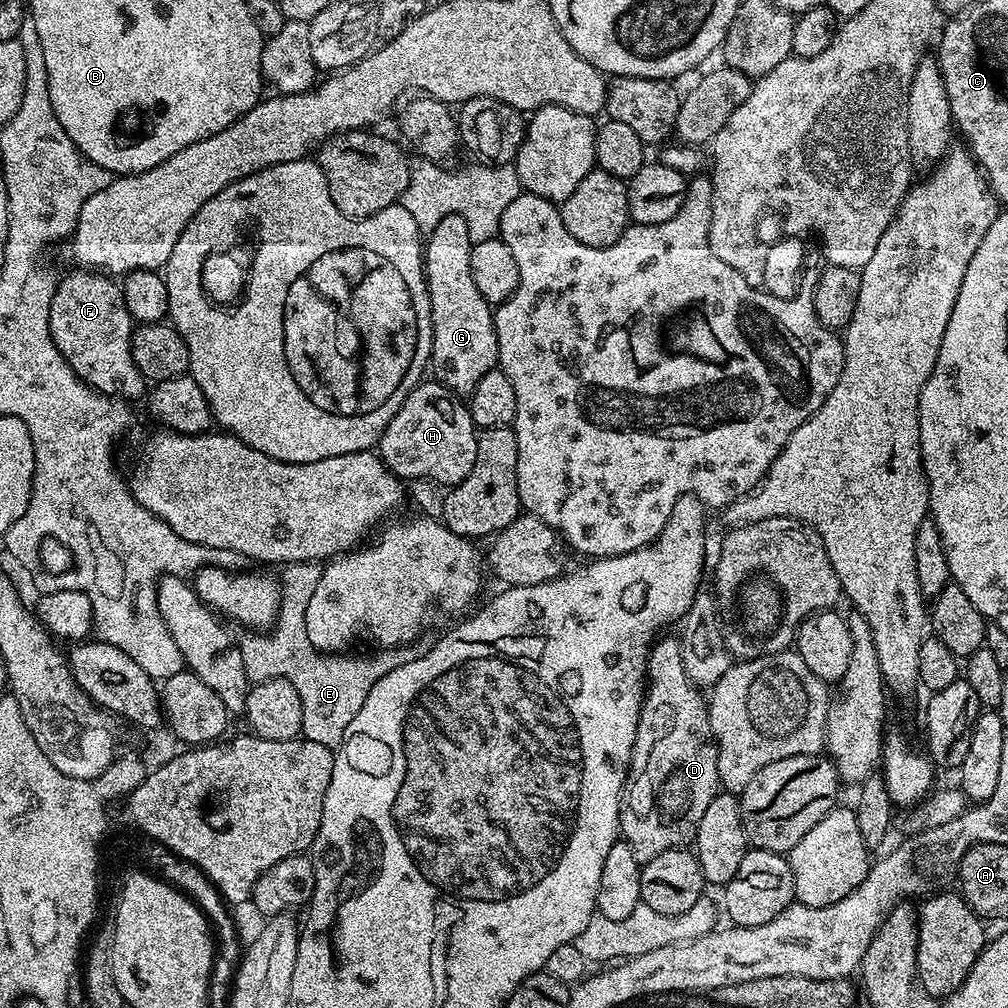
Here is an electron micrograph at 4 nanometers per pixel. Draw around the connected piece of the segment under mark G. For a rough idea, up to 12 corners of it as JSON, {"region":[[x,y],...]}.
{"region":[[466,218],[427,237],[430,372],[464,398],[500,359]]}

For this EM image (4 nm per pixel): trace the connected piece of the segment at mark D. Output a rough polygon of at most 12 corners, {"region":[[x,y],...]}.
{"region":[[679,639],[648,653],[620,805],[641,862],[691,845],[721,787]]}

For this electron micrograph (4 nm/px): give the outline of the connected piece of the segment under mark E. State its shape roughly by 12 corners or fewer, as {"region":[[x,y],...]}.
{"region":[[321,565],[278,576],[274,630],[241,635],[249,681],[302,698],[303,739],[335,749],[404,650],[317,652],[306,602]]}

